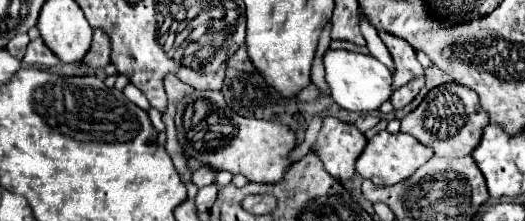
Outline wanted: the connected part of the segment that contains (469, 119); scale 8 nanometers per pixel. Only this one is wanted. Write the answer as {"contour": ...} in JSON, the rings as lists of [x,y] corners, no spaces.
{"contour":[[[445,83],[431,89],[421,105],[401,121],[401,131],[413,135],[419,143],[427,145],[439,157],[465,157],[479,145],[483,129],[489,125],[487,111],[479,105],[473,89],[459,83]]]}

